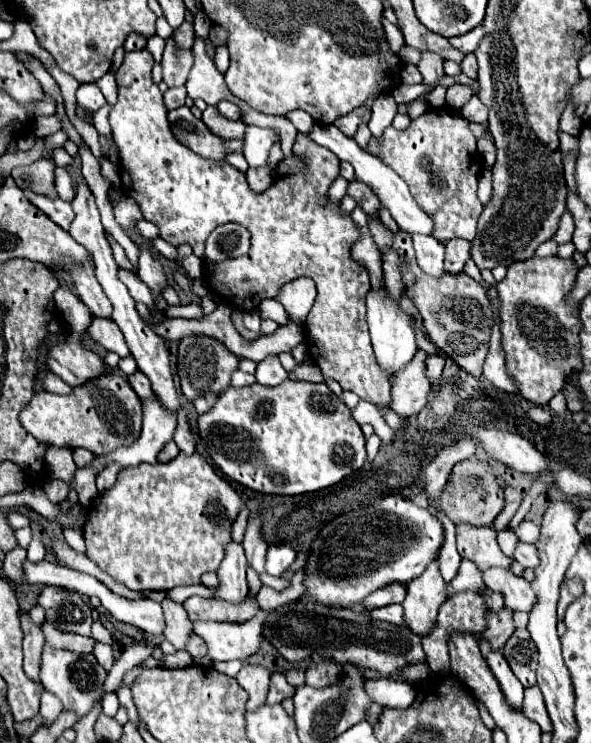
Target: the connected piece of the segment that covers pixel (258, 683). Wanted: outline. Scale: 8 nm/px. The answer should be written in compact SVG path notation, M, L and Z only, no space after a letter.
M243 665L243 669L237 673L237 683L249 693L247 709L259 709L266 702L266 696L270 683L270 671L259 665Z

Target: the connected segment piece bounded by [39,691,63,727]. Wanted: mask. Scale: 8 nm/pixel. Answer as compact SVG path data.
M45 691L45 693L43 693L43 697L41 697L41 711L39 711L39 713L45 717L45 721L47 721L47 723L45 723L45 727L49 727L61 711L63 711L61 701L59 701L53 693Z

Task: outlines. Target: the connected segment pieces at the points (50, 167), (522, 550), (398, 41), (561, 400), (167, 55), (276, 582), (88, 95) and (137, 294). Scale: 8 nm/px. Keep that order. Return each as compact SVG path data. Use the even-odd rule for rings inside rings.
M49 159L35 161L27 167L17 167L11 173L13 181L17 181L19 189L31 189L33 193L57 197L55 191L55 163Z
M519 543L519 547L515 549L515 559L519 563L523 563L523 567L531 567L535 569L539 565L539 557L537 557L537 547L529 545L529 543Z
M383 19L383 27L385 27L385 35L387 35L387 41L389 41L391 49L393 49L395 53L399 53L399 49L401 49L403 45L405 45L405 39L403 39L403 33L399 31L399 27L397 27L397 25L389 23L387 19Z
M561 391L561 393L557 393L551 401L549 401L549 407L551 407L551 411L553 413L557 413L557 415L565 415L567 413L567 405L565 405L565 393Z
M173 37L165 39L163 53L163 81L169 87L183 87L193 67L193 49L177 49Z
M262 574L259 576L263 585L269 586L277 591L282 591L291 585L291 579L285 579L282 577L269 576L268 574Z
M87 83L87 85L81 85L81 87L77 89L77 103L79 103L83 109L95 113L95 111L101 109L107 101L105 101L103 93L99 91L99 87L97 87L95 83Z
M119 268L118 276L119 279L126 285L130 295L135 301L142 302L149 308L152 308L154 305L156 306L152 299L149 287L147 287L147 285L139 279L139 276L129 273L121 268Z

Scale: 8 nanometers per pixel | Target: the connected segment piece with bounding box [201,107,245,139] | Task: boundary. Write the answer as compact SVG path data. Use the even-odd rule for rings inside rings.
M207 107L201 119L209 127L209 131L221 139L241 139L245 135L243 121L229 121L227 117L221 117L215 107Z

